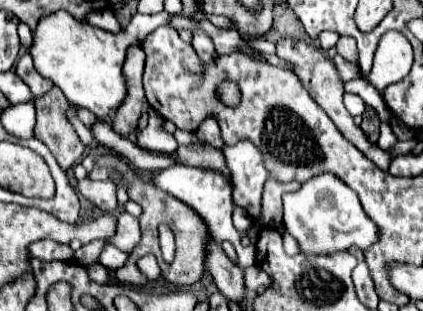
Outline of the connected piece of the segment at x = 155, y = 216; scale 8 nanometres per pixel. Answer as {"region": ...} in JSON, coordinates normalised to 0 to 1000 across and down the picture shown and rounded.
{"region":[[[255,492],[255,498],[241,498],[222,518],[222,543],[213,550],[213,576],[222,582],[236,582],[236,576],[255,576],[255,556],[260,543],[274,537],[298,576],[303,576],[303,627],[305,637],[331,666],[336,666],[336,691],[331,691],[331,730],[336,730],[336,768],[331,781],[317,794],[317,807],[303,820],[303,839],[322,839],[326,826],[345,820],[345,814],[364,814],[378,826],[378,788],[374,788],[374,723],[378,717],[392,717],[411,762],[416,762],[416,833],[411,833],[411,852],[397,852],[388,846],[388,833],[378,826],[378,865],[383,865],[383,891],[397,904],[397,910],[411,910],[411,916],[454,916],[463,910],[473,891],[478,891],[478,871],[482,871],[482,775],[492,781],[496,762],[487,749],[487,723],[478,717],[478,704],[430,646],[416,646],[411,633],[402,633],[397,621],[383,621],[378,608],[364,608],[364,595],[355,595],[355,582],[340,582],[331,569],[331,556],[303,531],[288,505],[270,498],[270,492]]]}

